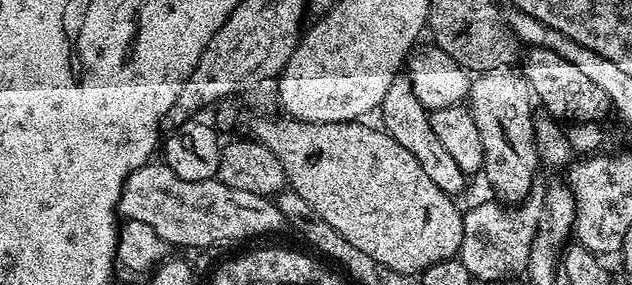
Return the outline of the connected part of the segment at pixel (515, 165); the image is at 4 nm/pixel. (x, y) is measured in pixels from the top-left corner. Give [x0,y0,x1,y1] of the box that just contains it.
[469,67,540,205]

